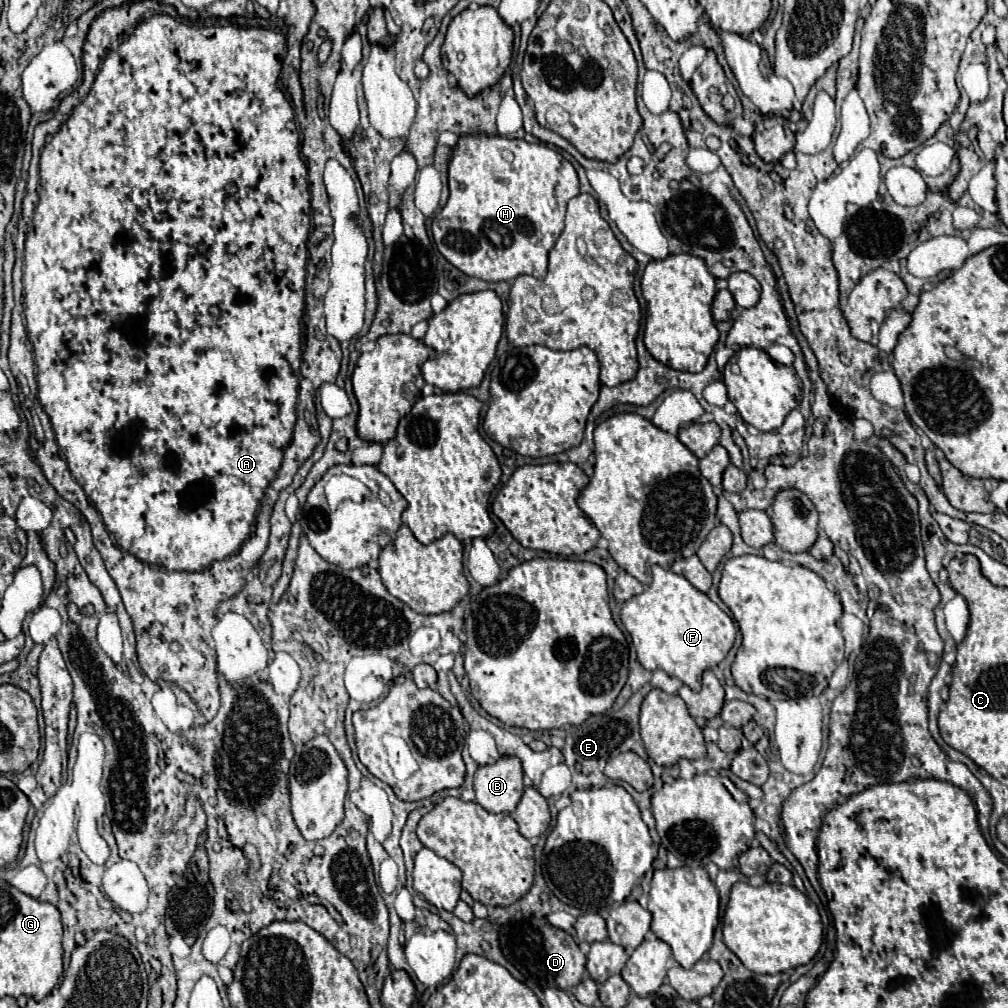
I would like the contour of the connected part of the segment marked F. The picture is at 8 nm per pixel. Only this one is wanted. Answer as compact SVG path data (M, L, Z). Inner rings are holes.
M654 566L652 582L644 592L622 604L620 618L632 636L640 664L646 670L664 670L692 690L700 690L702 672L720 664L736 638L736 626L726 612L684 576L660 566Z

